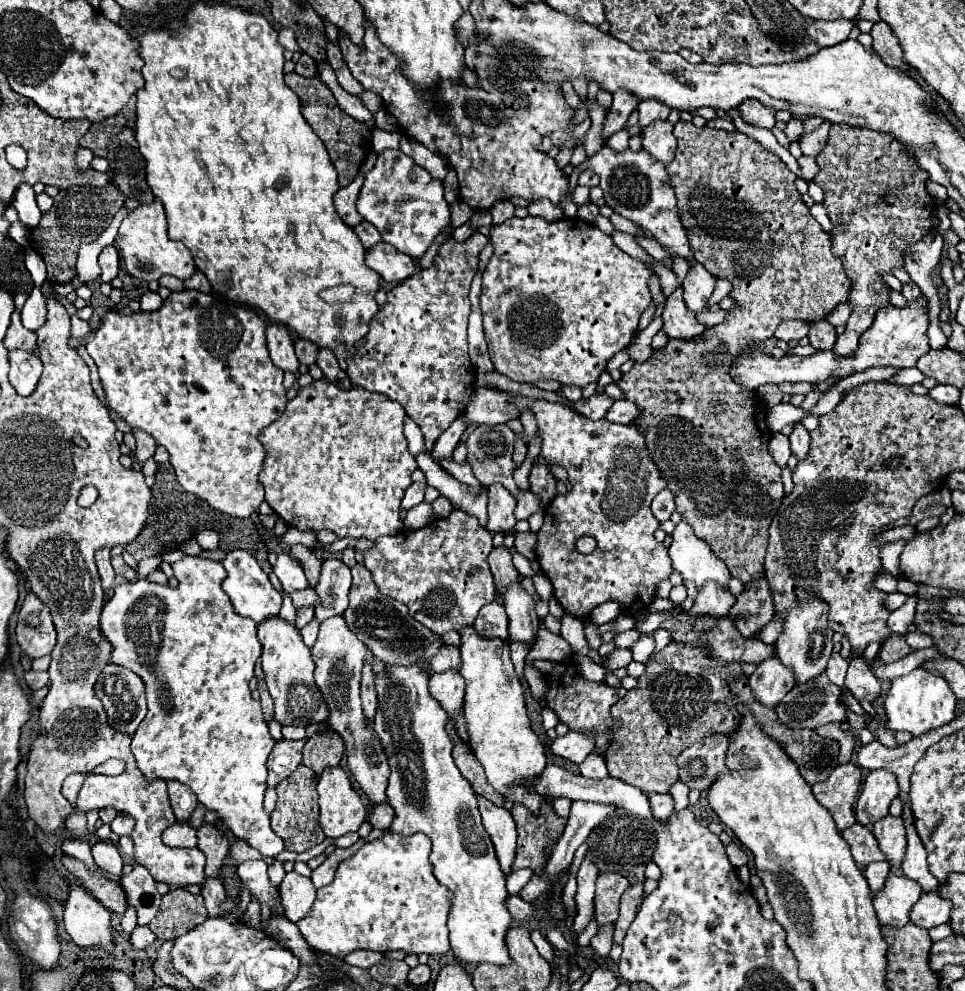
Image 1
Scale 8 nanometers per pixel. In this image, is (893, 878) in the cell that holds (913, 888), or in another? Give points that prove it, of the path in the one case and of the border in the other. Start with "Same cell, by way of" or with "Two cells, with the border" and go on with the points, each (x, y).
Same cell, by way of (902, 889)

